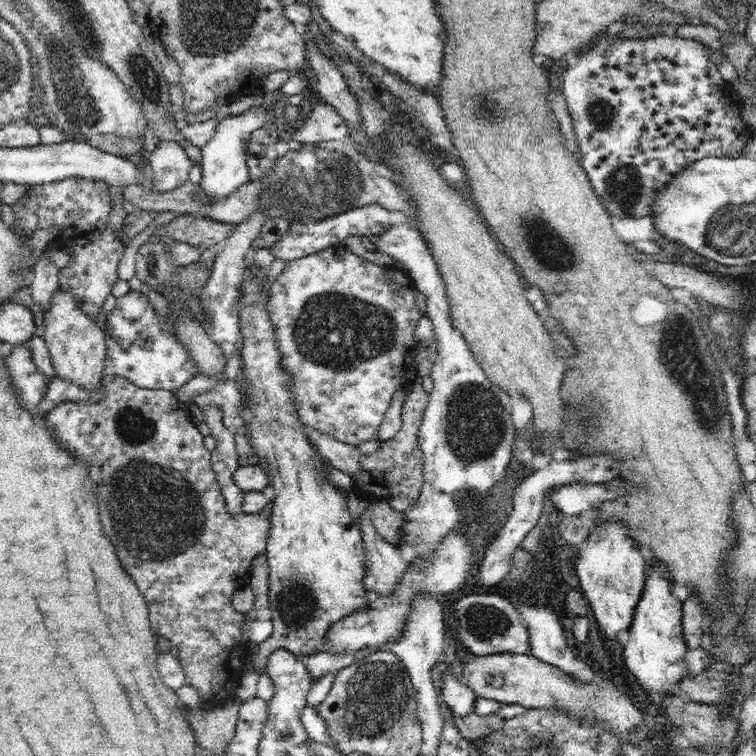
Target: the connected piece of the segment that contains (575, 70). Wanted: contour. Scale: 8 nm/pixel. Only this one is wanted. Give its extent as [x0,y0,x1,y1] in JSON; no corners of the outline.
[563,29,750,216]

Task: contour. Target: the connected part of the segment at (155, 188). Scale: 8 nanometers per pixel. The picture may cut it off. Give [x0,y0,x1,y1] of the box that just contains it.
[148,142,193,195]

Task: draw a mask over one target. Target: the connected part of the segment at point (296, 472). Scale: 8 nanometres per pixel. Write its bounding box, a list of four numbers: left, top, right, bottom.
[241,273,370,673]

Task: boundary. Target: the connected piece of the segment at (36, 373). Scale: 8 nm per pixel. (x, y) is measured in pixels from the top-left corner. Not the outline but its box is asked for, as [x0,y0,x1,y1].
[8,341,50,410]

